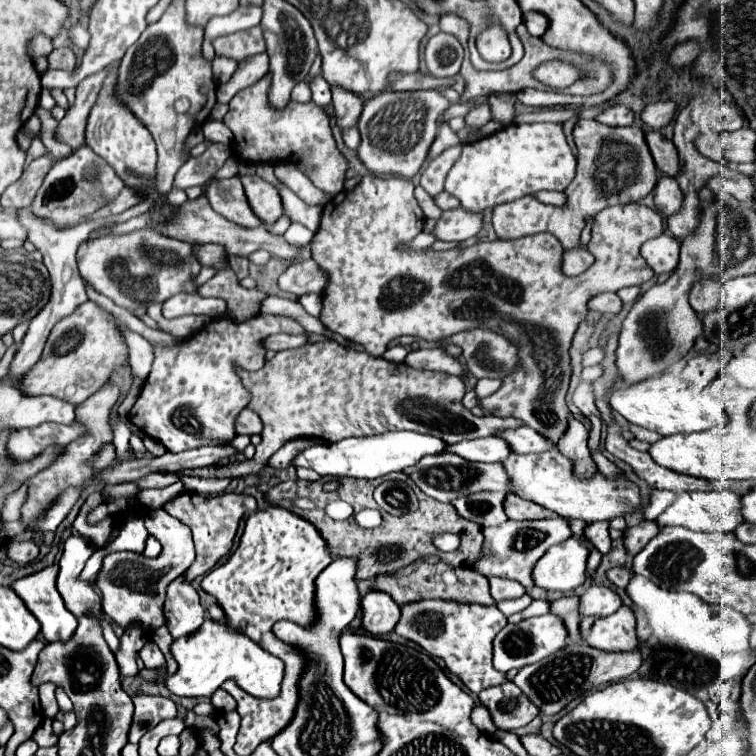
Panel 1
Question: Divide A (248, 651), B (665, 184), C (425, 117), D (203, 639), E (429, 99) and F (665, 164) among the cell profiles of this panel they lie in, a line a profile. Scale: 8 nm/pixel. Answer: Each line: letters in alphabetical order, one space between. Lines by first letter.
A D
B
C E
F

